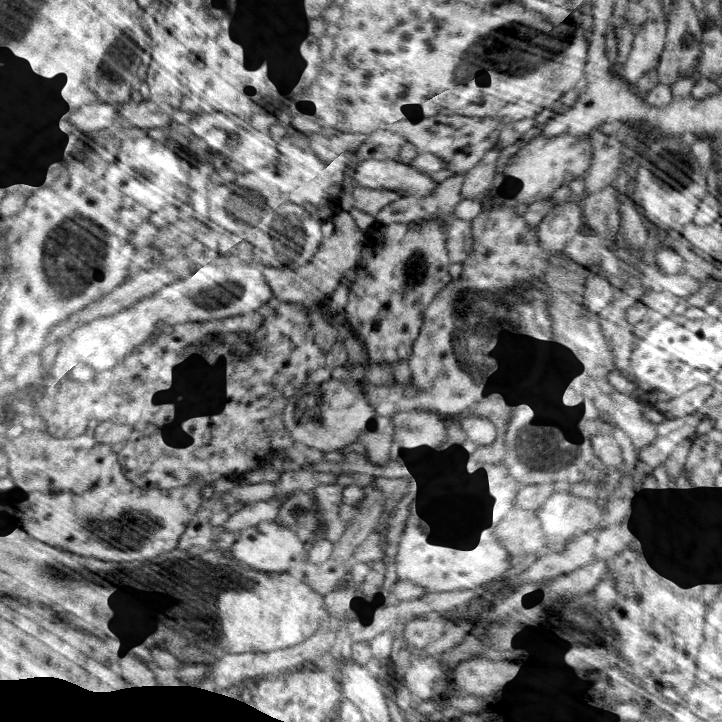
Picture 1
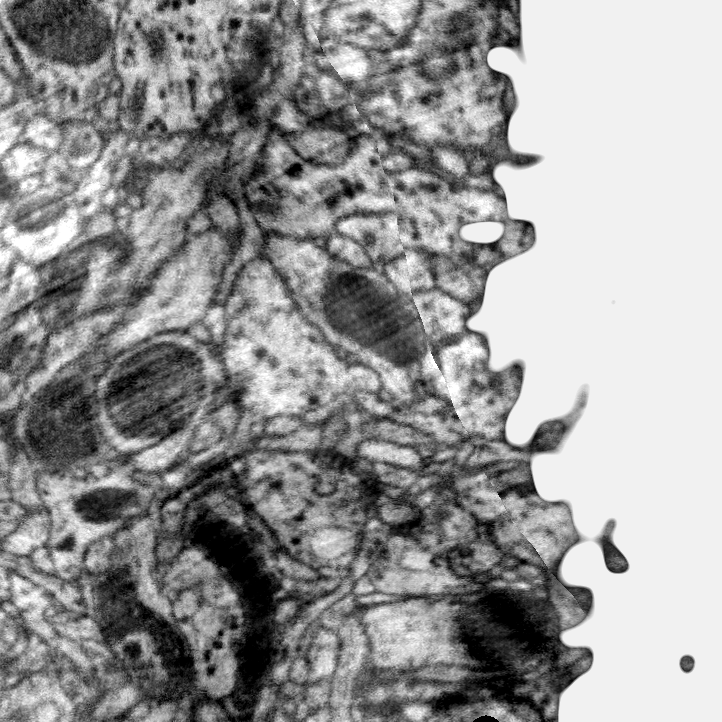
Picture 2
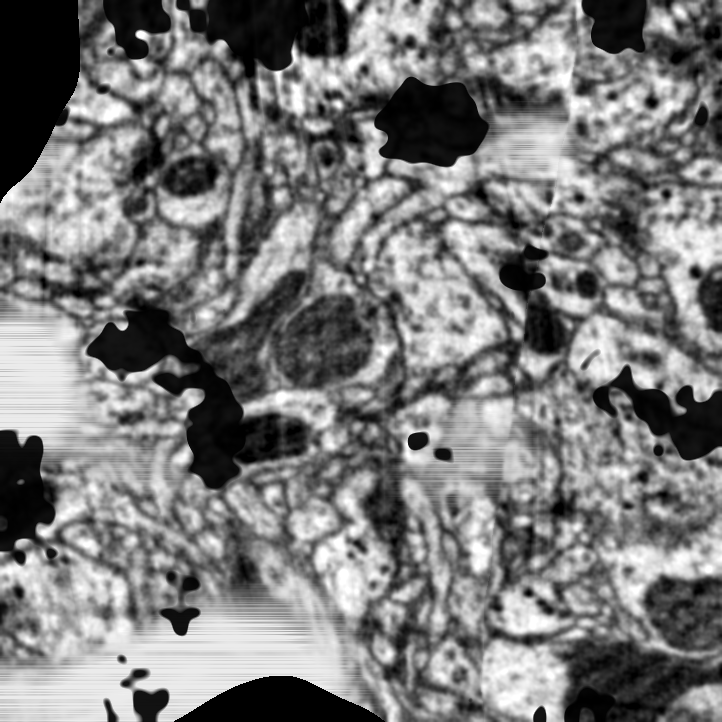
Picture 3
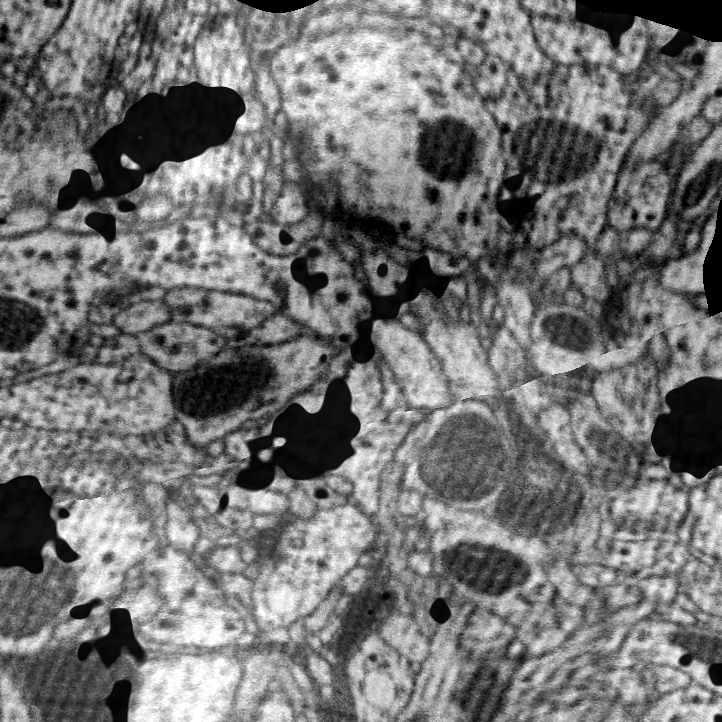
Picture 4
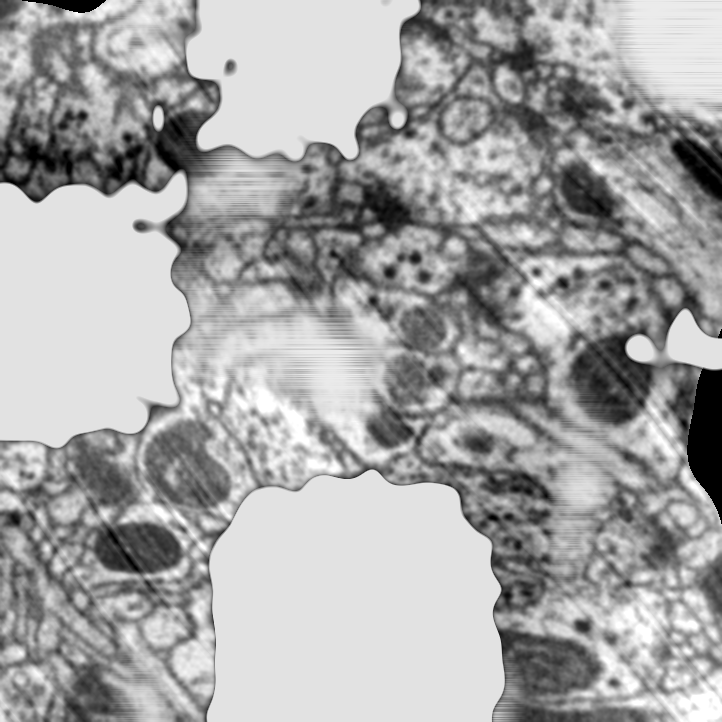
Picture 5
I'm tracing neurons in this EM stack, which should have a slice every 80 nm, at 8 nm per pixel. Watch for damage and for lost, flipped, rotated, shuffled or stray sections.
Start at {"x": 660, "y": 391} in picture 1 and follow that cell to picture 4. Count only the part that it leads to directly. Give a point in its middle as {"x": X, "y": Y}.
{"x": 658, "y": 501}

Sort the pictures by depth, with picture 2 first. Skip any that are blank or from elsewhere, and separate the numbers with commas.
2, 4, 3, 5, 1

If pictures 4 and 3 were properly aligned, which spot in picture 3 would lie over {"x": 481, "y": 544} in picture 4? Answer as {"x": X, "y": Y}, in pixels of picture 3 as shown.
{"x": 268, "y": 417}

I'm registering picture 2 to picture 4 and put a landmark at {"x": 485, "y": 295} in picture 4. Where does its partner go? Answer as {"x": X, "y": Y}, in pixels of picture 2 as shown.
{"x": 122, "y": 179}

